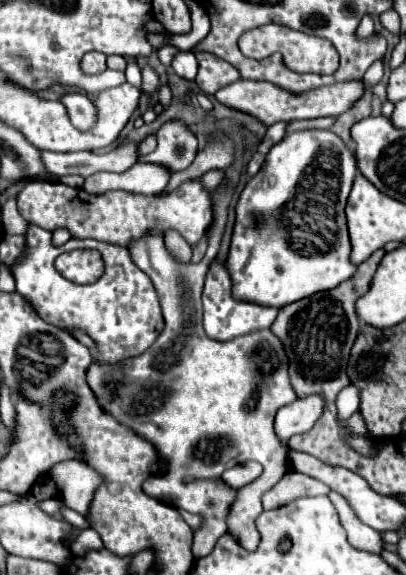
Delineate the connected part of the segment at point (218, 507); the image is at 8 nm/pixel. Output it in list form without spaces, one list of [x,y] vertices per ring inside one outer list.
[[[217,188],[211,192],[213,222],[207,230],[209,248],[201,264],[169,264],[169,268],[161,268],[161,272],[157,272],[157,248],[167,248],[161,230],[153,230],[149,232],[149,236],[145,234],[141,236],[141,240],[133,240],[129,244],[129,254],[133,262],[141,270],[145,270],[145,274],[153,280],[157,288],[165,318],[165,330],[157,338],[157,344],[153,344],[149,352],[137,356],[137,360],[129,360],[129,364],[121,364],[121,368],[97,368],[97,364],[91,364],[89,368],[89,386],[97,394],[99,404],[117,420],[127,424],[131,430],[143,434],[157,448],[159,456],[165,458],[167,472],[149,476],[143,482],[143,492],[159,502],[183,508],[203,518],[201,528],[193,530],[195,559],[207,556],[213,550],[215,542],[227,532],[227,514],[235,502],[236,490],[229,488],[221,480],[221,474],[227,468],[233,468],[235,464],[243,464],[249,460],[285,462],[287,446],[275,434],[273,420],[281,406],[291,404],[297,398],[289,380],[289,358],[281,340],[271,332],[271,328],[249,332],[229,342],[211,340],[203,330],[203,280],[209,262],[219,252],[219,244],[227,222],[227,208],[233,198],[233,192],[235,188]]]

